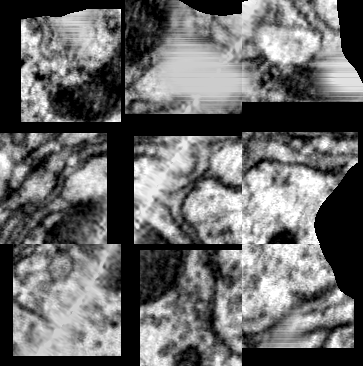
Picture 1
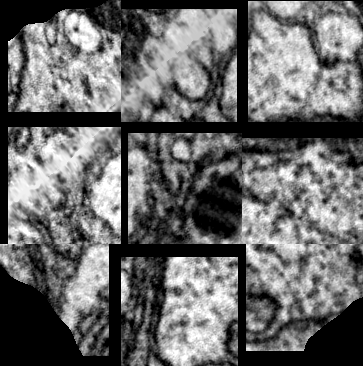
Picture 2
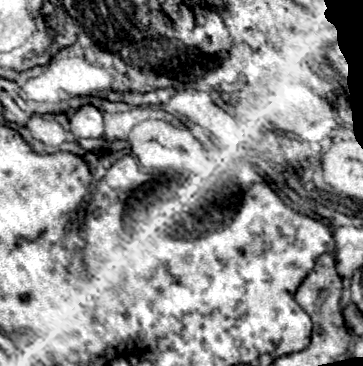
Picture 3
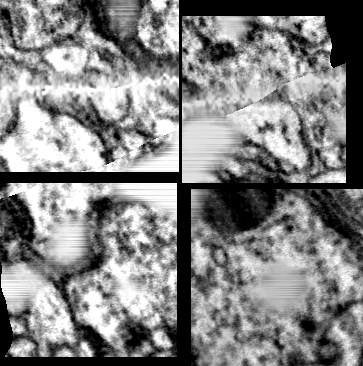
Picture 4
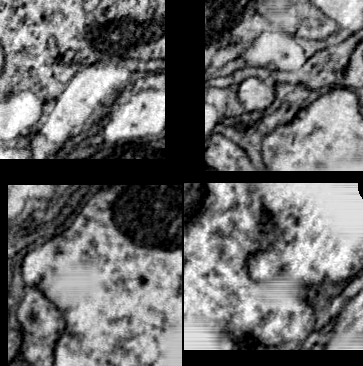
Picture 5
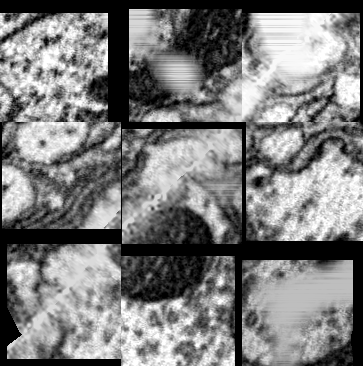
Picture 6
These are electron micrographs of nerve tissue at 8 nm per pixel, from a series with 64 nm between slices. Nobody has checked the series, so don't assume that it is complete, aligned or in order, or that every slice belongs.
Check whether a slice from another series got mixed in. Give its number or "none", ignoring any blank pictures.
none

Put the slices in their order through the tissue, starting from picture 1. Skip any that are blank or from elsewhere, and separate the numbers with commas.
1, 6, 3, 5, 4, 2

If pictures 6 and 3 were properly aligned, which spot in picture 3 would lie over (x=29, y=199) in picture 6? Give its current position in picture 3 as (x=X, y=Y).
(x=334, y=175)

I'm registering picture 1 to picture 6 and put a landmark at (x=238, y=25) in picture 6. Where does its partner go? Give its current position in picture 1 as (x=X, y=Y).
(x=161, y=13)

